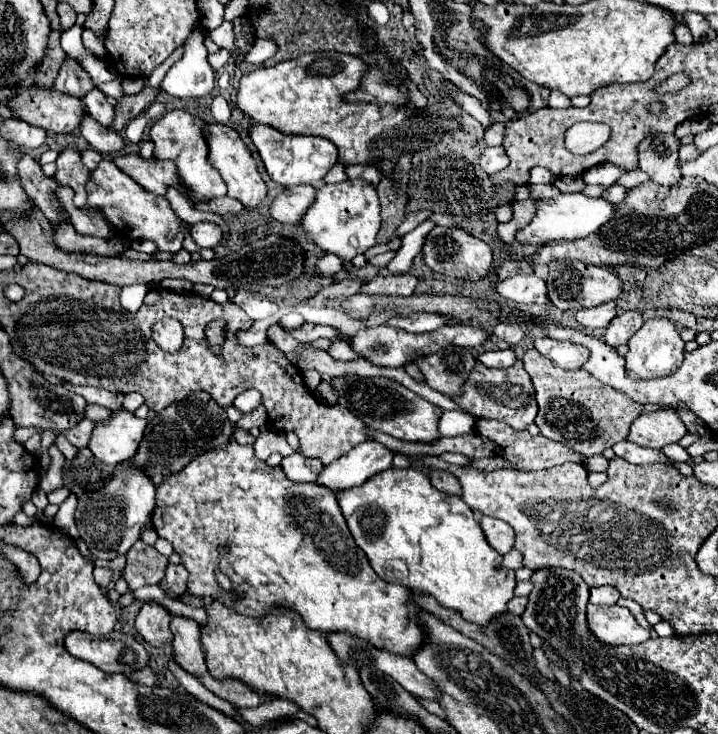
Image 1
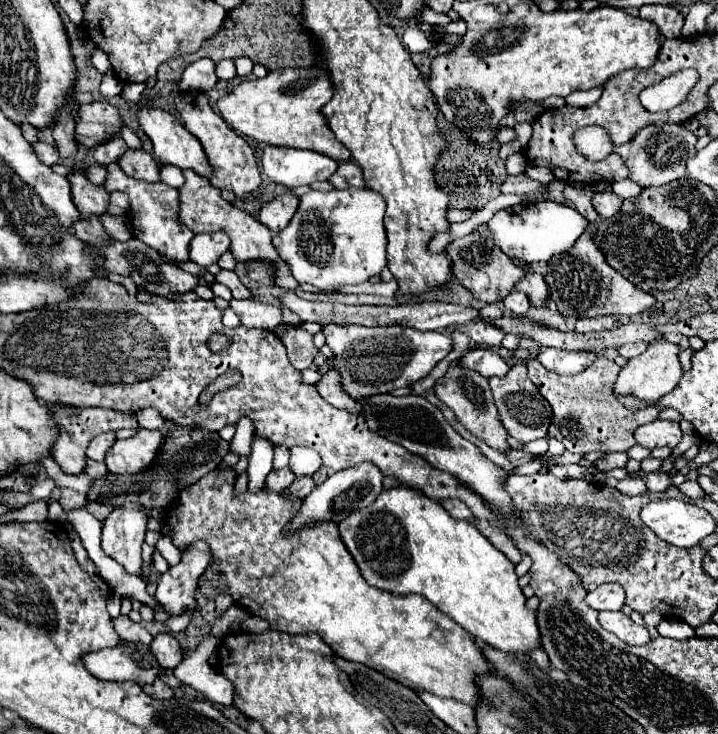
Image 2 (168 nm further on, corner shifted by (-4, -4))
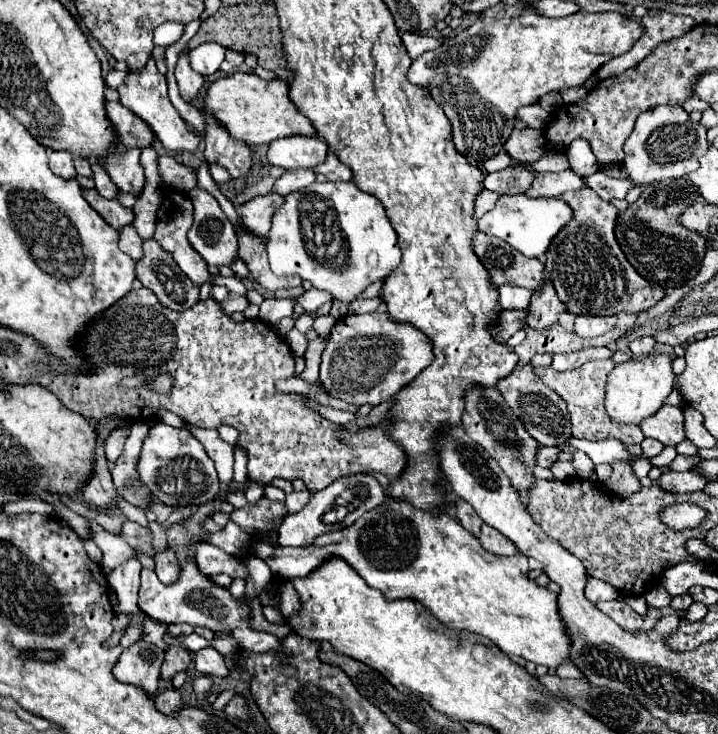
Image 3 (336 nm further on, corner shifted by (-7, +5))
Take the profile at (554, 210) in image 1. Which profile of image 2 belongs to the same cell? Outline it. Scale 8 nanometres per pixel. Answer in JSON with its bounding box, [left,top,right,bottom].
[487,202,587,262]

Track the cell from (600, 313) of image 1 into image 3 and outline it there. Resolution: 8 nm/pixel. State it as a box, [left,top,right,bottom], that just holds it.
[574,315,616,337]

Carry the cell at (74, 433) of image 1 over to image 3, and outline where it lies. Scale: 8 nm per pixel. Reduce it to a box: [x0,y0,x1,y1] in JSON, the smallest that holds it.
[104,427,130,463]

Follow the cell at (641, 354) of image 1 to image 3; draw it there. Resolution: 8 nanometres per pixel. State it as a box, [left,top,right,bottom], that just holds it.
[606,353,676,423]

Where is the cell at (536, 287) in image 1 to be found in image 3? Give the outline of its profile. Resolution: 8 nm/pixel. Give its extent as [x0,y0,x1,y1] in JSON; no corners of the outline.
[498,285,532,309]

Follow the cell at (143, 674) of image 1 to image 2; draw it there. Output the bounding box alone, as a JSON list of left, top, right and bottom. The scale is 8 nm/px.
[143,678,173,700]

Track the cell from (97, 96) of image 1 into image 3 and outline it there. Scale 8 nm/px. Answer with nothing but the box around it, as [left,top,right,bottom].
[104,147,144,195]

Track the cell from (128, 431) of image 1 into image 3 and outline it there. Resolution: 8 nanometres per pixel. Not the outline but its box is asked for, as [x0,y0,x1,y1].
[136,423,218,507]

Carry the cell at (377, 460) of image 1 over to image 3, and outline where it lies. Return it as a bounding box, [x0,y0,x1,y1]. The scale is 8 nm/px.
[278,473,384,547]

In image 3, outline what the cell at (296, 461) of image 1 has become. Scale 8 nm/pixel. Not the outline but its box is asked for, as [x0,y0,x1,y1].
[286,489,310,513]

